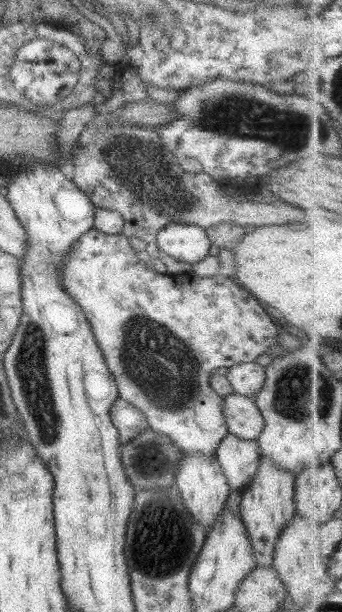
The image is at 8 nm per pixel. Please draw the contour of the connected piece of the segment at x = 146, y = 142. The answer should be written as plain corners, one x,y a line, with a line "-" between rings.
96,113
93,116
92,120
87,122
87,125
81,133
78,135
76,141
78,147
77,151
75,151
75,155
73,157
73,167
75,167
75,173
73,173
72,182
82,191
85,192
85,195
90,199
91,203
95,208
103,207
105,209
109,209
109,211
117,211
121,217
123,217
123,227
122,234
125,237
137,237
142,239
146,244
153,243
156,241
157,232
165,225
169,223
185,223
189,225
196,225
202,227
204,230
207,227
213,227
213,225
219,225
219,223
225,223
225,221
231,221
231,223
235,223
235,225
281,225
281,223
289,223
289,221
305,221
305,219
311,219
311,215
305,215
305,211
303,209
297,209
297,207
293,207
293,205
287,205
287,203
283,203
283,201
275,200
275,203
253,203
253,201
249,201
249,199
245,199
243,203
235,203
237,201
237,197
233,199
229,199
227,196
223,196
219,194
216,181
211,178
209,175
199,172
199,173
188,173
188,171
184,171
182,169
181,164
179,164
179,157
173,155
173,152
169,152
163,144
161,144
161,138
159,138
159,134
155,132
154,127
144,127
141,125
134,126
133,124
125,123
123,120
117,120
117,116
111,113
107,114
99,114

